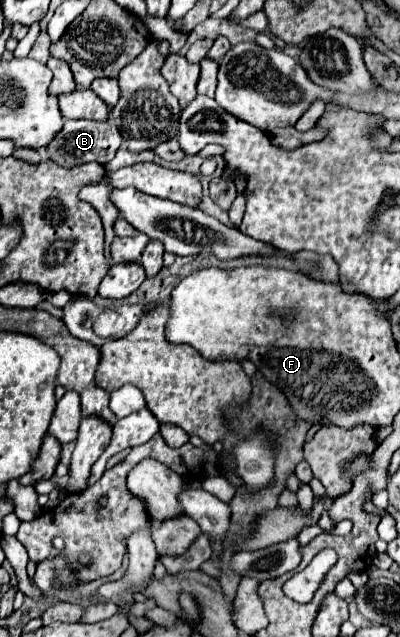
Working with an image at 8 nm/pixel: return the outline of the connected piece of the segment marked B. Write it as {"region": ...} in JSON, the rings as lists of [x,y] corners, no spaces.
{"region":[[[65,120],[63,130],[59,130],[53,138],[53,142],[49,142],[47,152],[49,152],[49,160],[53,160],[59,166],[65,168],[73,168],[79,164],[87,164],[87,162],[99,162],[99,164],[107,164],[109,160],[115,158],[115,152],[121,146],[121,134],[117,130],[115,124],[111,122],[95,122],[95,120]]]}

